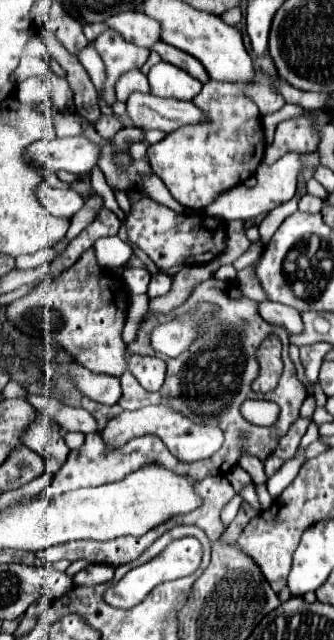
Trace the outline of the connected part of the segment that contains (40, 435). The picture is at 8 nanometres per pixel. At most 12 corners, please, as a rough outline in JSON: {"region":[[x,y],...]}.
{"region":[[50,413],[24,429],[22,445],[44,459],[54,475],[70,449]]}

